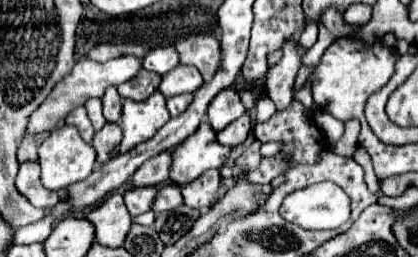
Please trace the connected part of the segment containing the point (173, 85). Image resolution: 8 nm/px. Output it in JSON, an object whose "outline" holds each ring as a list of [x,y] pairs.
{"outline":[[[178,65],[176,69],[168,71],[162,77],[160,83],[160,93],[168,99],[174,95],[182,95],[182,93],[194,93],[196,89],[200,89],[202,85],[202,75],[196,67],[188,67],[188,65]]]}

